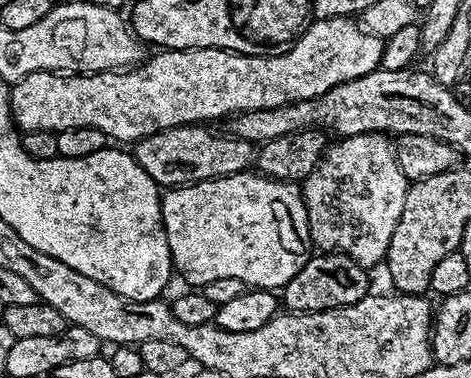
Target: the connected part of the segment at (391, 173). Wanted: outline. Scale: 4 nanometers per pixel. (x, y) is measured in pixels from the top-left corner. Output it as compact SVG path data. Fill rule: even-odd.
M385 133L357 134L347 138L339 137L337 141L335 146L333 143L327 149L324 161L300 186L310 221L310 240L319 251L347 254L352 260L356 260L356 264L373 268L377 262L379 265L385 259L392 232L396 232L396 224L400 224L408 179L398 163L395 143Z

